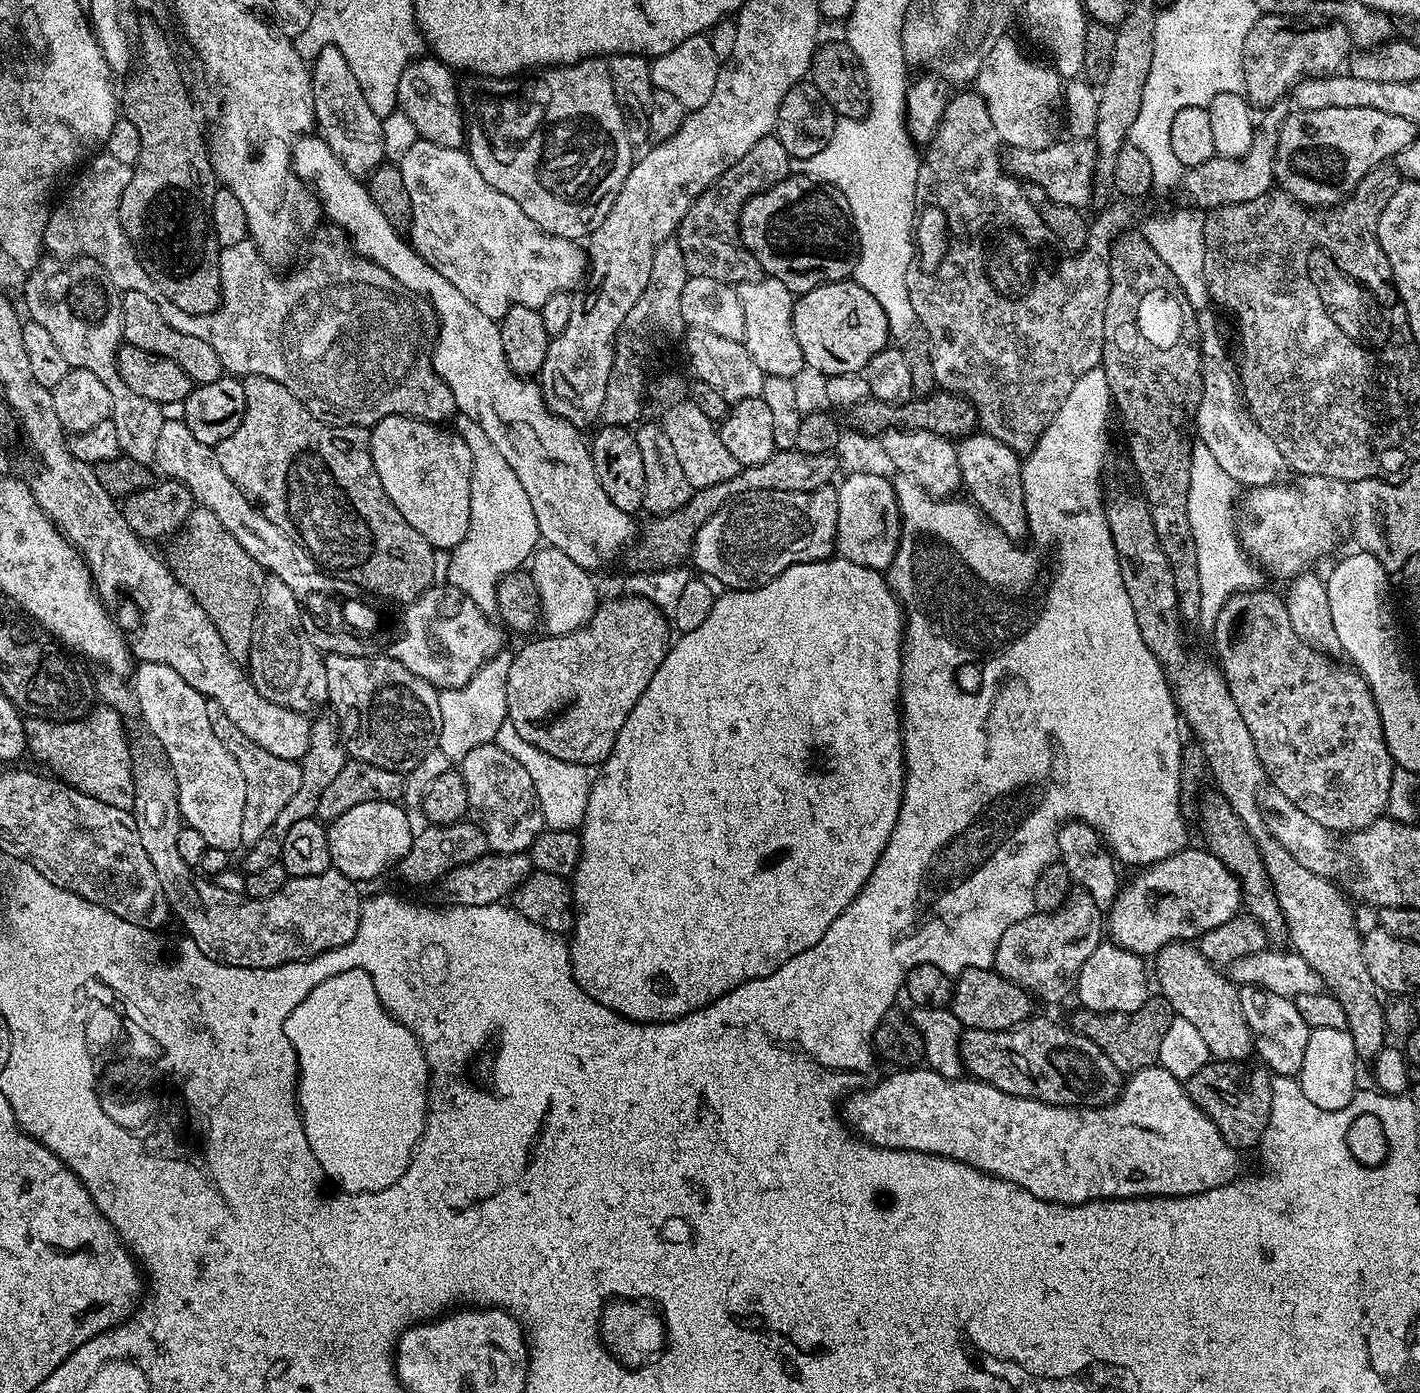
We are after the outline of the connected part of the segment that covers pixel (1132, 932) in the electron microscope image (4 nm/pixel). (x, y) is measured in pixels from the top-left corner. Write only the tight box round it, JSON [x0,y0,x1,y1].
[1106,846,1242,958]

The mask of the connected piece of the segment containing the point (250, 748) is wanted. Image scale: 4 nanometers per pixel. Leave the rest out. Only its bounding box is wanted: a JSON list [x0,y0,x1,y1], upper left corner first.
[208,703,302,846]

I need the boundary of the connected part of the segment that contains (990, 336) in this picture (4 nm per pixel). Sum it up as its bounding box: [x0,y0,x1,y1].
[906,90,1129,454]

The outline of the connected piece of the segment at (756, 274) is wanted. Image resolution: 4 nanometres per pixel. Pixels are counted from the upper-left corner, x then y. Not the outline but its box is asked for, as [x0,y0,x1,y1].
[675,135,790,286]

